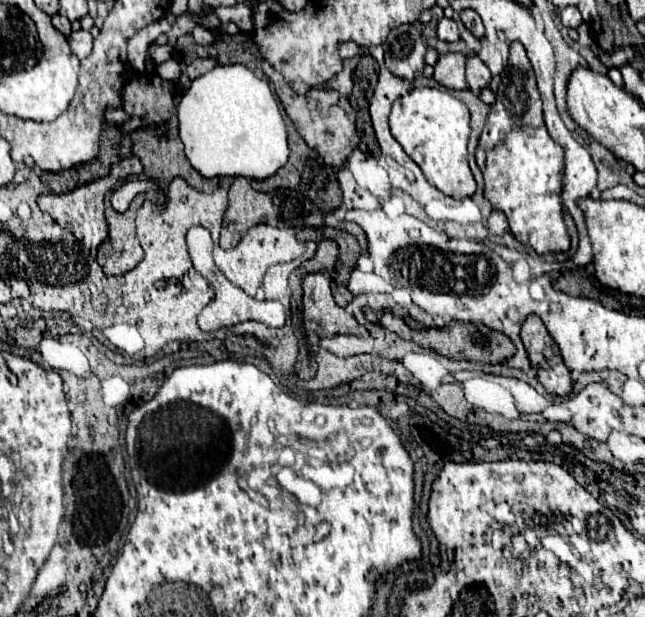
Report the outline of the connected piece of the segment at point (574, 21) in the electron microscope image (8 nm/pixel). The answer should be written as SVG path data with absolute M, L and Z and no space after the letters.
M566 6L562 12L560 12L560 20L566 28L578 28L582 24L582 16L578 12L576 6Z

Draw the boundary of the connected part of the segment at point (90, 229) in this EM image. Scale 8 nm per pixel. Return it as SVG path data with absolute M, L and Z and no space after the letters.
M136 156L124 158L120 164L112 166L112 172L106 178L100 178L92 184L80 186L72 192L66 194L46 194L38 198L38 206L42 208L42 212L48 212L62 228L70 230L86 248L96 248L98 244L102 244L108 236L108 228L106 228L106 220L104 220L104 196L106 192L118 188L126 178L130 178L132 174L140 174L142 172L142 164Z

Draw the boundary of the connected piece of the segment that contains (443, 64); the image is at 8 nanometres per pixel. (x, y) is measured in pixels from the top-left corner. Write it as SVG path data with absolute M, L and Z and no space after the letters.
M440 54L436 66L434 66L434 80L450 90L464 90L466 88L466 76L464 76L464 54Z

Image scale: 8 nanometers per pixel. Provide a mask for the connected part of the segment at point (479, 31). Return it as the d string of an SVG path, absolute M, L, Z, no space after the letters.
M464 10L464 12L460 12L460 20L464 22L464 26L466 26L478 40L484 38L484 26L482 26L482 20L480 20L480 16L478 16L476 12Z

